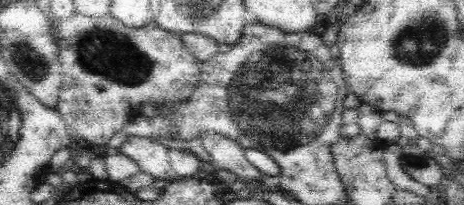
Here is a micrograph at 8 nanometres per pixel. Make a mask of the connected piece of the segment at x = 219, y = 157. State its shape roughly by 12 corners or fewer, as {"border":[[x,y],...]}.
{"border":[[216,132],[198,137],[215,171],[264,181],[236,141]]}

